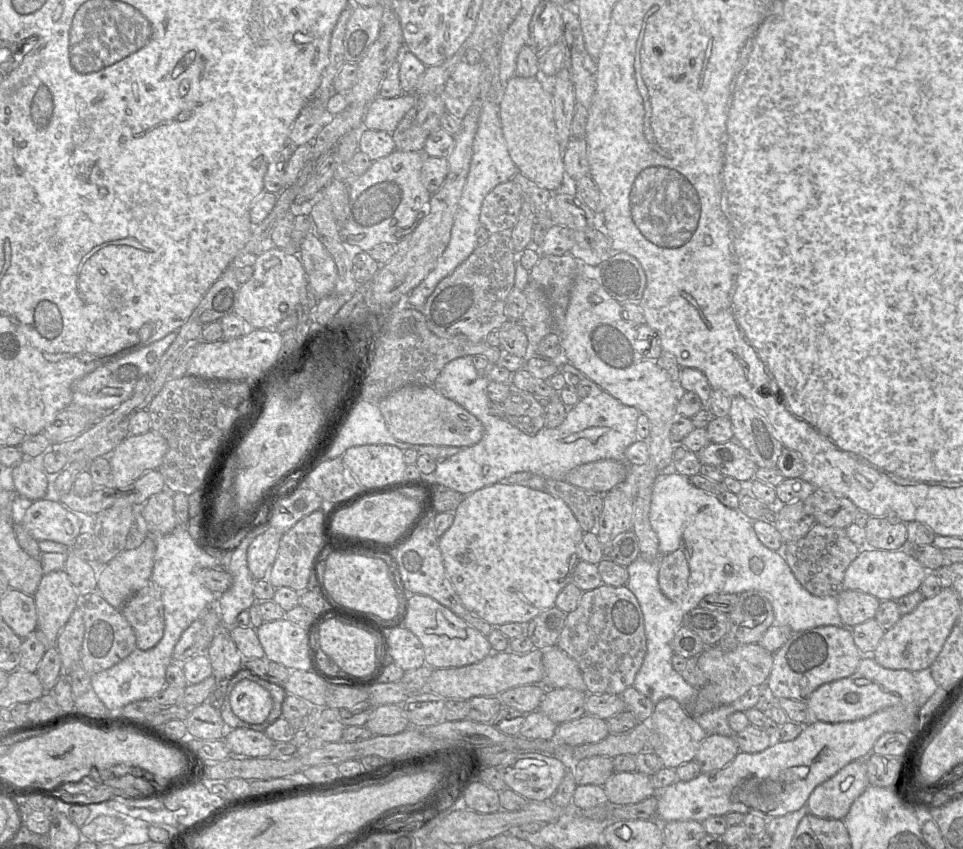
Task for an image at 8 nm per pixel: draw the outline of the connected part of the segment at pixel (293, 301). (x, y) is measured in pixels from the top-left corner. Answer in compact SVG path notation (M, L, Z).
M272 245L265 246L253 264L252 277L239 287L234 313L253 329L273 329L280 321L295 314L306 289L308 280L297 253L287 252Z

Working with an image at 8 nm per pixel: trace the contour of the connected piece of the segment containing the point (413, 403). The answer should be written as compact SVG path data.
M403 386L381 400L378 406L388 430L401 442L467 448L477 444L484 435L484 427L474 415L442 396L433 386Z

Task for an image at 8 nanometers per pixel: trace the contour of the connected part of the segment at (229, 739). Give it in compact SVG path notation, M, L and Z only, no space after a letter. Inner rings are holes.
M247 728L227 729L223 738L231 756L270 757L274 742L264 733Z

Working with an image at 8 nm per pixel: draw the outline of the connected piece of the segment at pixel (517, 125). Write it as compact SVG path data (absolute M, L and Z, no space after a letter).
M511 77L500 107L500 121L511 159L518 170L541 188L556 192L566 178L564 147L560 144L554 120L553 95L547 93L536 77Z

